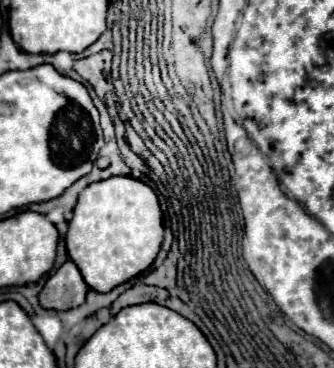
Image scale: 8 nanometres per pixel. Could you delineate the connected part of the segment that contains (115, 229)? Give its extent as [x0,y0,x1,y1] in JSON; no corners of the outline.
[66,176,164,292]

